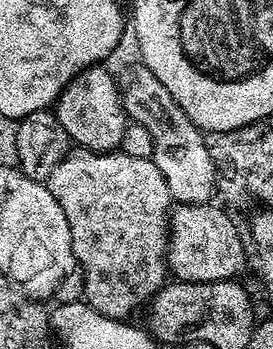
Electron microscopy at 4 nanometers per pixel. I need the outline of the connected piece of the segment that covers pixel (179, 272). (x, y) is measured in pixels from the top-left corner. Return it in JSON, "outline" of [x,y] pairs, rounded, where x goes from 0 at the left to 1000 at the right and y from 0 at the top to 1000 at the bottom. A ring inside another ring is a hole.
{"outline":[[[784,582],[641,585],[619,622],[619,685],[612,691],[612,765],[645,805],[674,814],[733,814],[736,808],[795,808],[799,802],[861,802],[890,779],[905,756],[905,711],[897,676],[875,668],[868,645],[846,633],[832,607],[784,596]]]}

